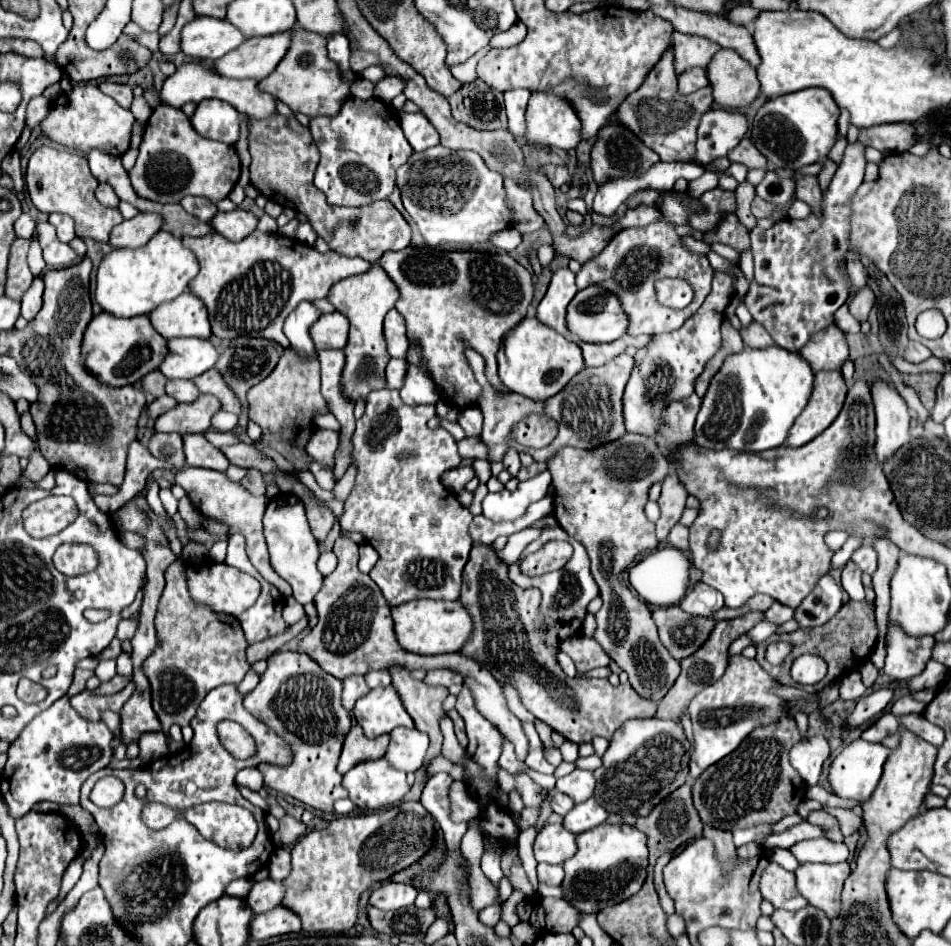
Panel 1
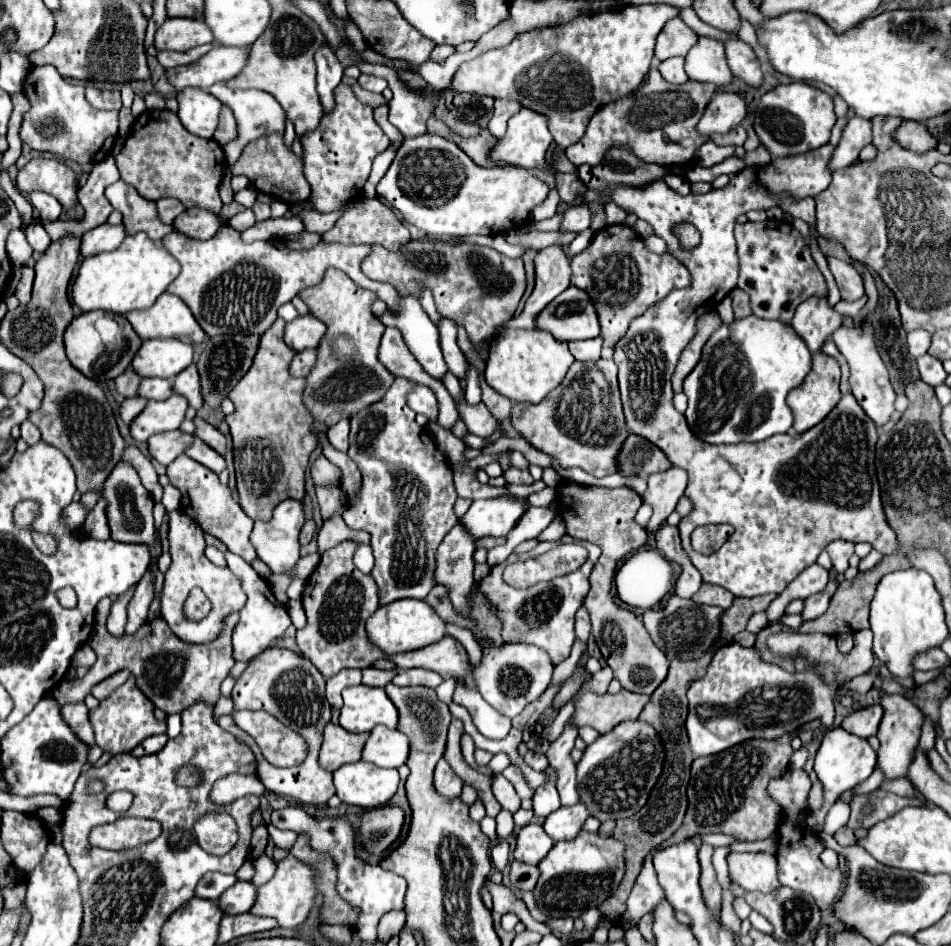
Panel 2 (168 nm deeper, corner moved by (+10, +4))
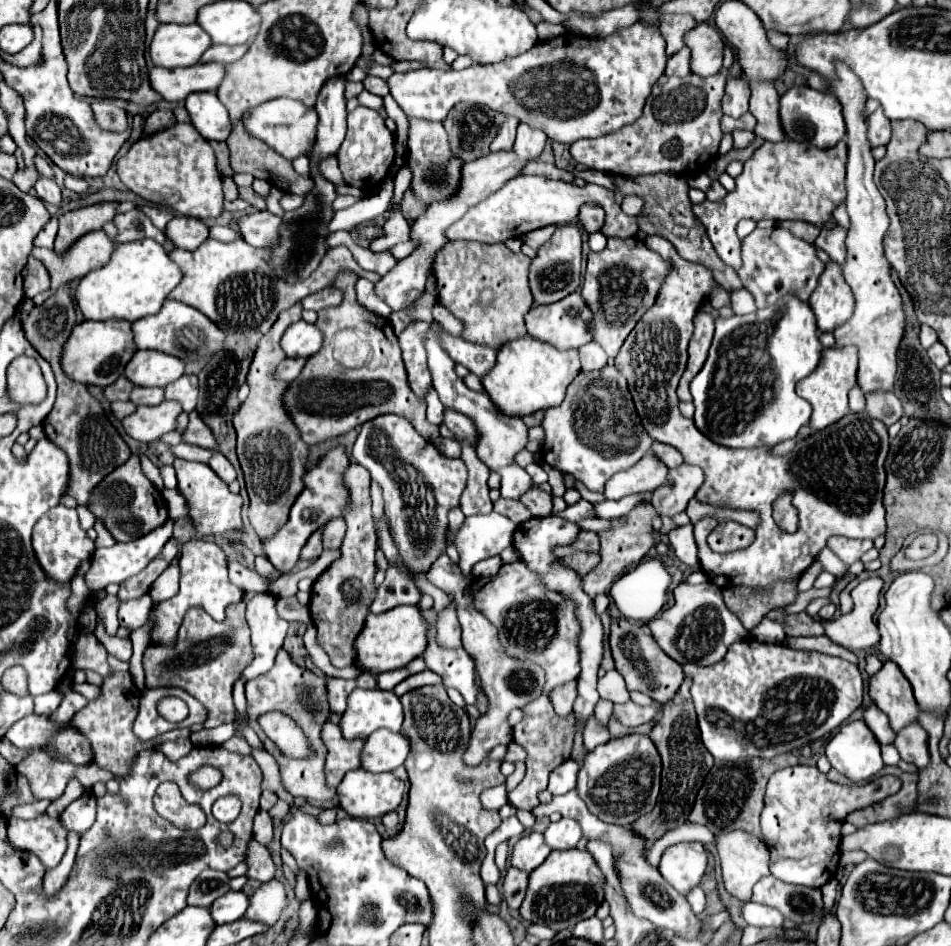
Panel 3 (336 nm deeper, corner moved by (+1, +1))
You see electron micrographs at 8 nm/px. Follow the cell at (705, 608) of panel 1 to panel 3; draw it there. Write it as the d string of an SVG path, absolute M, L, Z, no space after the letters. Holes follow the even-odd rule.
M690 521L690 523L686 523L684 527L676 527L676 529L672 529L672 531L668 533L668 537L670 537L670 547L674 549L676 557L678 557L680 561L684 561L688 567L692 567L692 565L698 563L698 557L696 557L698 551L696 551L696 543L694 543L692 531L694 531L694 523Z

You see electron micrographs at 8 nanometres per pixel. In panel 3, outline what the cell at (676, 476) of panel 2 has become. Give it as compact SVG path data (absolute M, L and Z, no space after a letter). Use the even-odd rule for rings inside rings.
M682 463L676 469L668 471L666 483L662 483L652 493L652 505L658 515L672 517L680 511L686 511L688 501L704 483L704 471L696 465Z

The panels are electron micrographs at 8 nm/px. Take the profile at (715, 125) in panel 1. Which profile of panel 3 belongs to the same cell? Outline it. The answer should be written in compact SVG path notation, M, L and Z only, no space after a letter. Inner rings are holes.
M740 77L728 79L726 95L722 99L724 113L738 119L740 115L744 115L748 111L748 101L750 101L750 85Z

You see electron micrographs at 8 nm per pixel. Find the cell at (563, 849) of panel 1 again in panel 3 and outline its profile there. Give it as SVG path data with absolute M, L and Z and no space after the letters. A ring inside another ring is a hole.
M526 833L512 849L510 865L522 871L534 871L546 857L550 855L550 847L542 841L542 833Z

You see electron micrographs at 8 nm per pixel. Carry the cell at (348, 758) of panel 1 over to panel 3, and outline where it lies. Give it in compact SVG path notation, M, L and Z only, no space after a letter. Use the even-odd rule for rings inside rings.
M328 721L322 725L322 741L328 749L326 785L332 789L338 787L338 783L348 771L360 767L360 751L364 747L364 739L348 741L342 737L340 727Z

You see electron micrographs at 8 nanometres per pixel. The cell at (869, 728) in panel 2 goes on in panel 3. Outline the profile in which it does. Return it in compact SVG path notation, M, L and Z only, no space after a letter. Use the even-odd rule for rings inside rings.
M870 705L870 707L864 711L864 721L866 721L866 725L872 729L872 733L876 735L876 739L878 739L880 745L894 743L896 733L892 731L892 727L890 727L890 723L888 723L886 713L882 713L876 705Z

